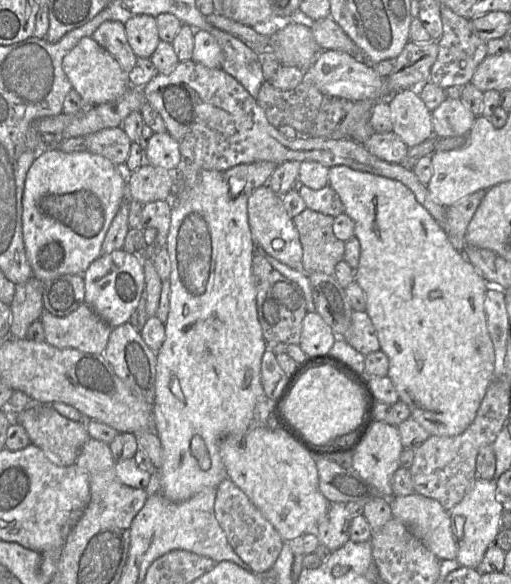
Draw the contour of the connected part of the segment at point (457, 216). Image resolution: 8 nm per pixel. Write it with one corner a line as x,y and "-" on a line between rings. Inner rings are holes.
486,190
476,191
446,208
446,220
443,229
454,248
459,252
462,252
466,246
467,227
485,193

